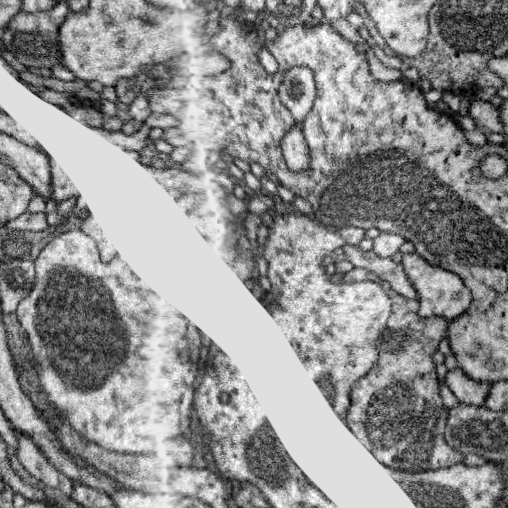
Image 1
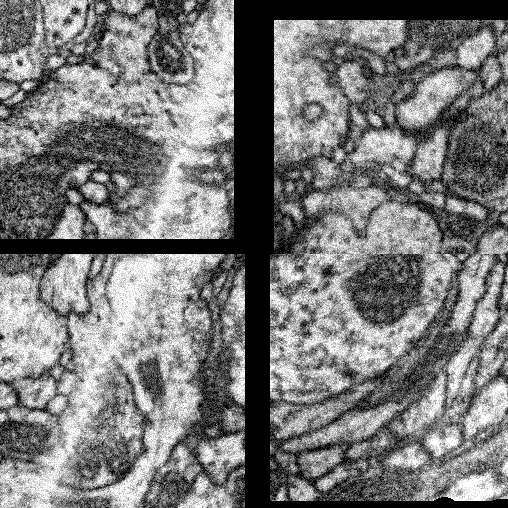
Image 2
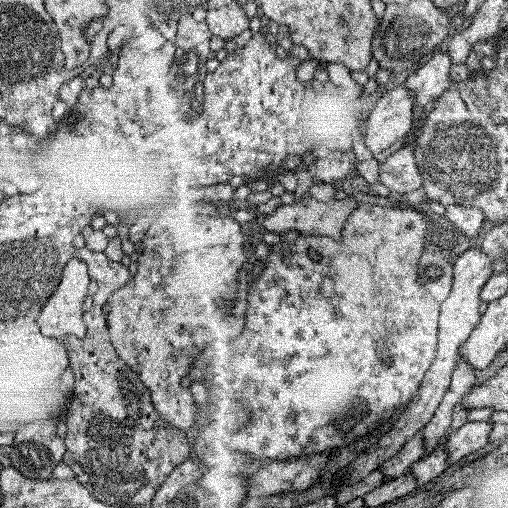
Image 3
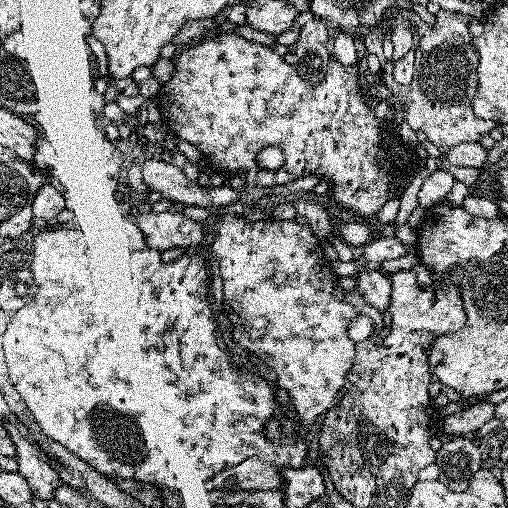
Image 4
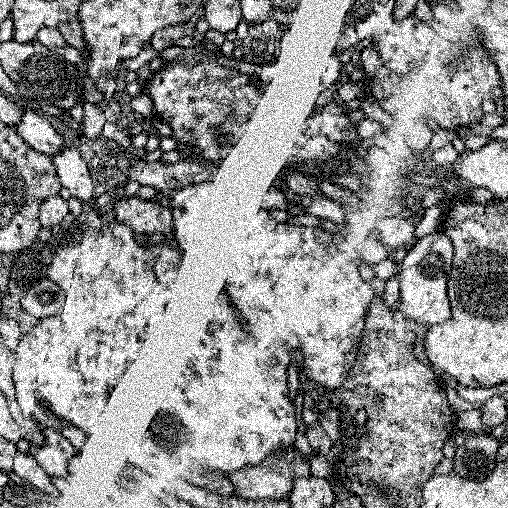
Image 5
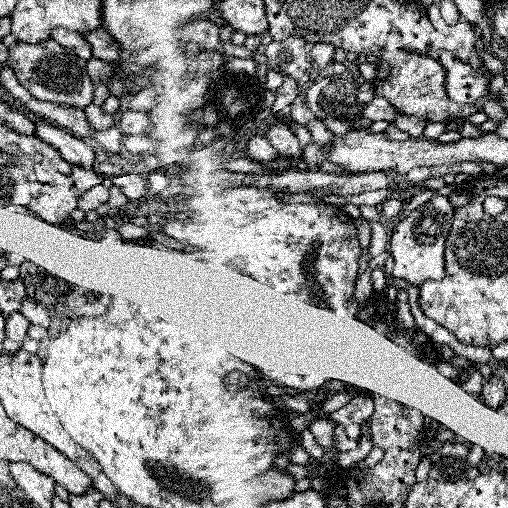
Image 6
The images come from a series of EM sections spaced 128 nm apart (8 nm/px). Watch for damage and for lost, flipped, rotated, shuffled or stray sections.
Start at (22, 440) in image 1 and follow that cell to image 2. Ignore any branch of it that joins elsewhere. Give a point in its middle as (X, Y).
(423, 412)

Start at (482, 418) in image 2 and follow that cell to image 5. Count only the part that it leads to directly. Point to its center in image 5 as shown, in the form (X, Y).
(25, 468)

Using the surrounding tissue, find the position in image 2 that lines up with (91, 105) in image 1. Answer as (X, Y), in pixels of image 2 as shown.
(404, 84)

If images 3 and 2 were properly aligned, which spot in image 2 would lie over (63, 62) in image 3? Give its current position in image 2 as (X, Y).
(47, 40)

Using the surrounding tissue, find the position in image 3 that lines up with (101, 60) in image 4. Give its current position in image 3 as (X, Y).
(363, 46)

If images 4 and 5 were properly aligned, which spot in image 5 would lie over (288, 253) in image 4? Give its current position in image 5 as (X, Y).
(306, 250)

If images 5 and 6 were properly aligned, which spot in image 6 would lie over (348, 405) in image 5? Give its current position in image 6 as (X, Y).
(327, 418)

